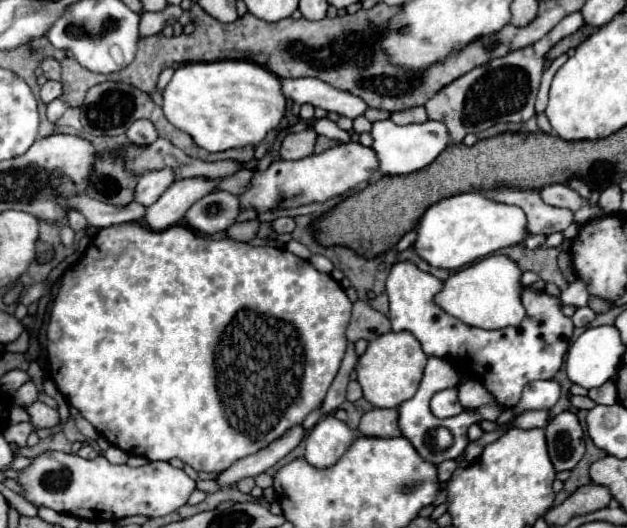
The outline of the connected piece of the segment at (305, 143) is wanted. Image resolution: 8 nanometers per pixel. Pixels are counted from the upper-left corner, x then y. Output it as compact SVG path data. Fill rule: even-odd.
M305 130L299 134L287 134L281 142L279 154L283 160L301 160L307 158L309 154L313 154L313 146L315 146L315 130Z

